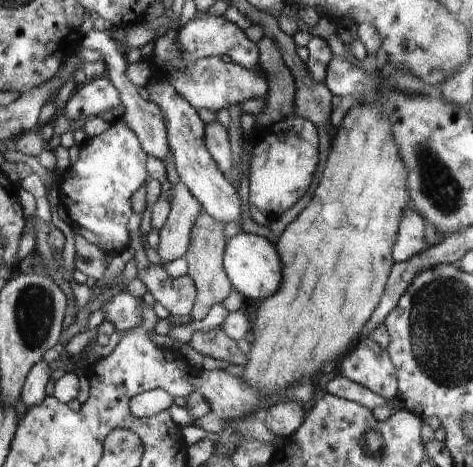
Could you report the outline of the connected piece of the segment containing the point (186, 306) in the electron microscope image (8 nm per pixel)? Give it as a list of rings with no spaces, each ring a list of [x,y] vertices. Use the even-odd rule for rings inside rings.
[[[152,265],[149,270],[147,268],[138,270],[137,276],[145,284],[147,291],[155,297],[155,301],[165,307],[171,316],[192,314],[196,303],[196,285],[188,275],[181,276],[181,278],[169,278],[163,267]]]

